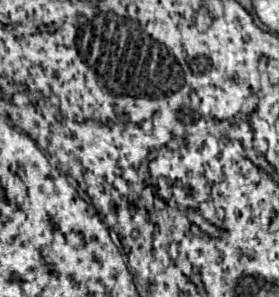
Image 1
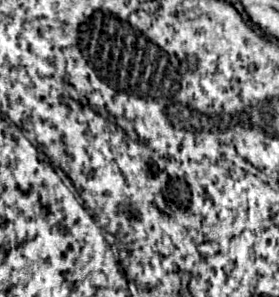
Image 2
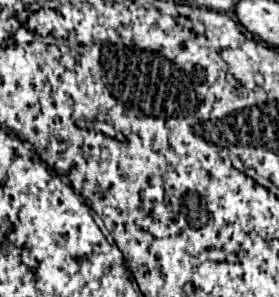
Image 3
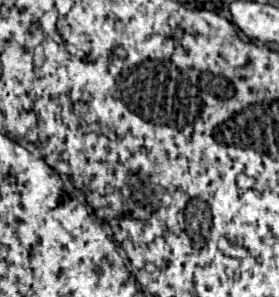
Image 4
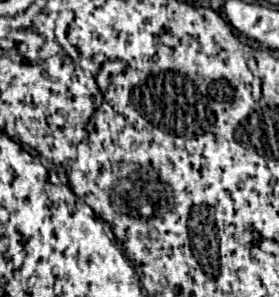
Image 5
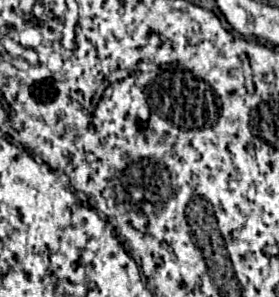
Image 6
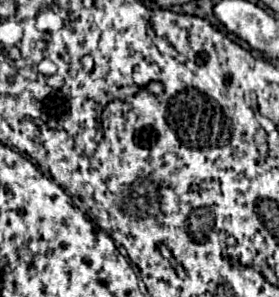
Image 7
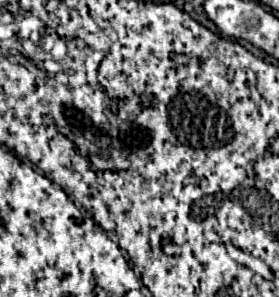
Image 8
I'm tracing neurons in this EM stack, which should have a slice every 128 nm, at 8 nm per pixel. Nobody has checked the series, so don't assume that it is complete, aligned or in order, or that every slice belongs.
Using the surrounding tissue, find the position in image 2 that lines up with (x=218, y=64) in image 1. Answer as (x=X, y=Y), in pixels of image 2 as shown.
(x=209, y=63)

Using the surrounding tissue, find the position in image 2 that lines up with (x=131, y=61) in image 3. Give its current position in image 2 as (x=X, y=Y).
(x=124, y=48)

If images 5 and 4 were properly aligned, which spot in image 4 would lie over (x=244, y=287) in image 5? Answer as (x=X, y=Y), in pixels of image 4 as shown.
(x=244, y=288)

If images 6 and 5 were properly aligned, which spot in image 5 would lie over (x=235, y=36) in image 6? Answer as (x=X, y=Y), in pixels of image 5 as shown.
(x=240, y=46)

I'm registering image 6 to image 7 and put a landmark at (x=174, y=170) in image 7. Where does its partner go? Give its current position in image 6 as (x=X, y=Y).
(x=172, y=155)

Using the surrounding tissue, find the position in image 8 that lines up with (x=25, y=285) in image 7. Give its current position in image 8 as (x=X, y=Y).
(x=29, y=280)

